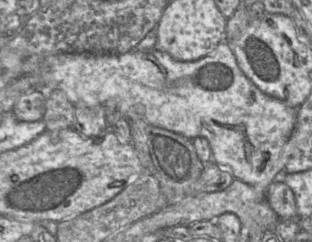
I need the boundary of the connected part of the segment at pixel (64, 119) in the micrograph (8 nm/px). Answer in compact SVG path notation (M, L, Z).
M55 89L46 93L45 113L42 120L48 131L73 128L75 106L62 90Z

